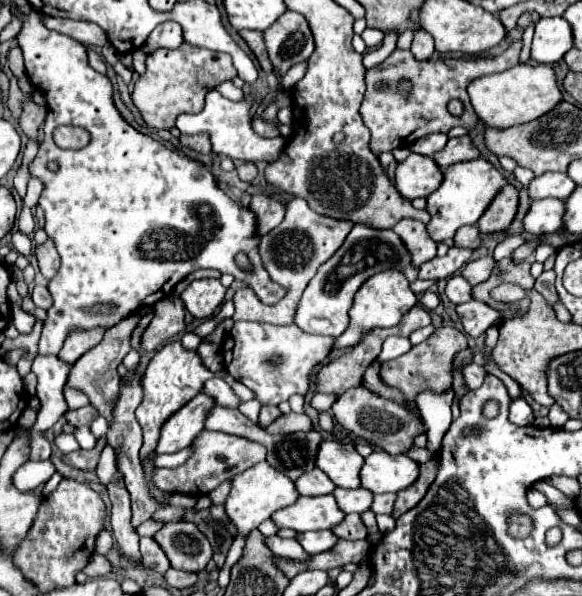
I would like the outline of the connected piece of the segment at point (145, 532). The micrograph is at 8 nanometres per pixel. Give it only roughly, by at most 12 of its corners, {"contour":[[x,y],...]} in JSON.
{"contour":[[146,520],[136,528],[138,536],[154,536],[164,524]]}

